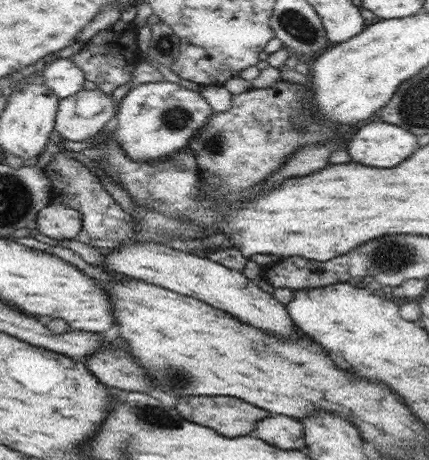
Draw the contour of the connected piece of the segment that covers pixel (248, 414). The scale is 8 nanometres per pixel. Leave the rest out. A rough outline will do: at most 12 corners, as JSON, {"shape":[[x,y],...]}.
{"shape":[[181,396],[183,418],[245,436],[267,410],[229,396]]}

